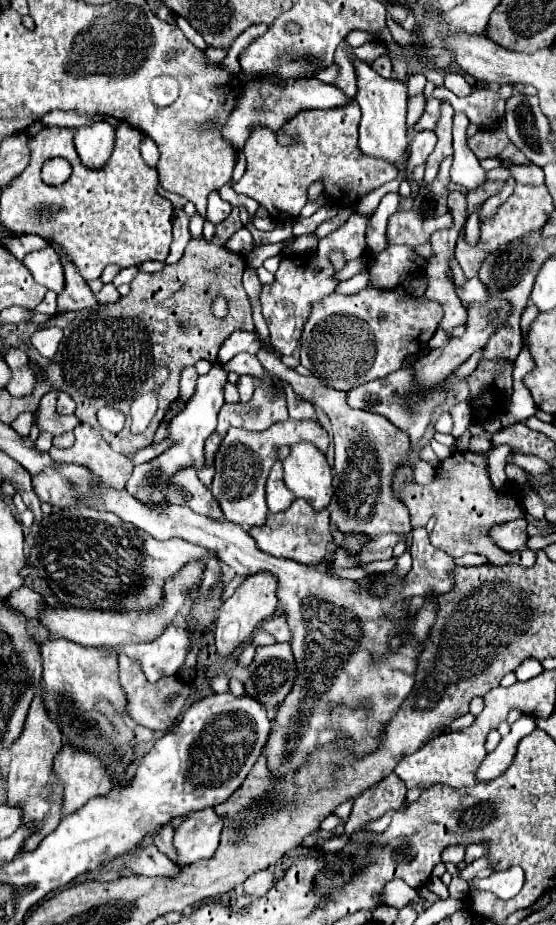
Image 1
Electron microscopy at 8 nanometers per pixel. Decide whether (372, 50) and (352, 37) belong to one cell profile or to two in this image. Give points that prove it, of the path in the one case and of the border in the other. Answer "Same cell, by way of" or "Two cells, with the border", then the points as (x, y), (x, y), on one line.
Two cells, with the border (353, 51), (356, 47), (362, 46), (364, 43), (368, 43), (368, 41), (377, 40)

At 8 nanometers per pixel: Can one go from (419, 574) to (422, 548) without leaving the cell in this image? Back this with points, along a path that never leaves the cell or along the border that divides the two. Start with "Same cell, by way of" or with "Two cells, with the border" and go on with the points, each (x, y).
Same cell, by way of (419, 554)

